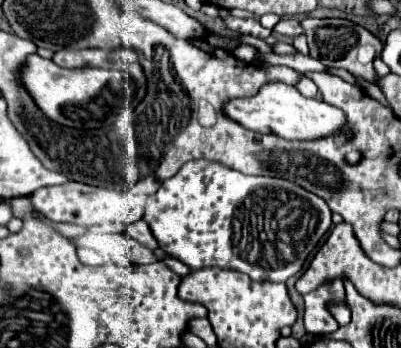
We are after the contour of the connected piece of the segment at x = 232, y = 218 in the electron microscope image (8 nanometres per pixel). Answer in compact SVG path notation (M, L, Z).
M194 159L192 163L186 163L174 177L166 179L160 189L154 195L146 197L146 205L144 205L144 217L142 217L154 239L158 241L160 249L166 251L168 255L180 259L184 265L188 265L190 269L202 269L202 267L222 267L222 269L234 269L234 271L242 271L246 275L250 275L254 281L282 281L286 283L292 275L296 275L304 261L308 259L308 255L316 249L318 241L324 237L324 233L330 229L332 225L332 211L328 209L328 205L324 203L324 199L320 199L318 195L286 181L286 179L278 179L278 177L262 177L262 175L244 175L240 171L232 171L228 167L220 167L220 163L208 163L208 159Z

